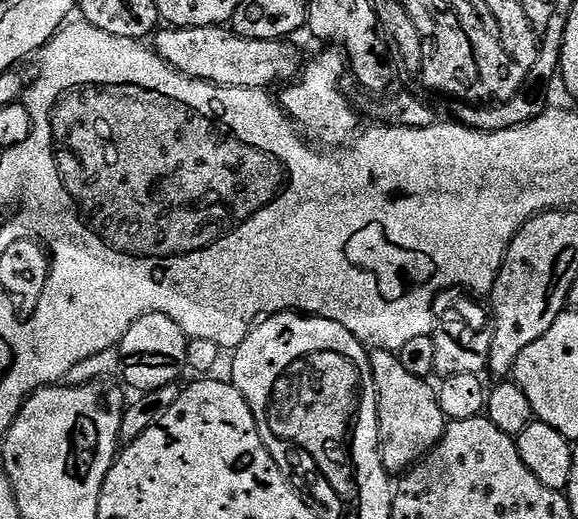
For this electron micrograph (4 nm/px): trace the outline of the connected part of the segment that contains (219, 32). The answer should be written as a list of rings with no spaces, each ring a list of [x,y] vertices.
[[[226,25],[170,27],[159,30],[152,39],[153,50],[181,75],[221,87],[248,89],[270,89],[273,83],[286,85],[299,78],[304,58],[290,43],[281,39],[246,39]]]

